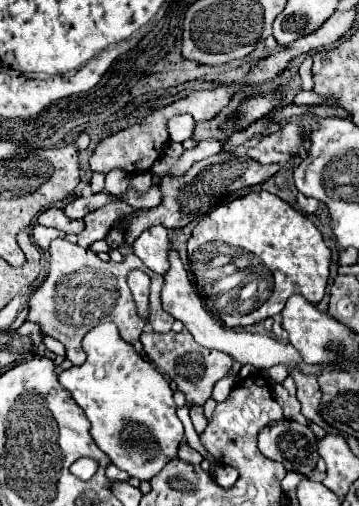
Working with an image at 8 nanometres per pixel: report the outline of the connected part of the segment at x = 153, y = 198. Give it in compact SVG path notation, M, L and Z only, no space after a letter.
M154 184L148 192L144 194L138 194L136 190L128 188L126 196L124 196L124 202L128 202L132 208L154 208L158 204L162 204L162 190L160 190L160 184Z

